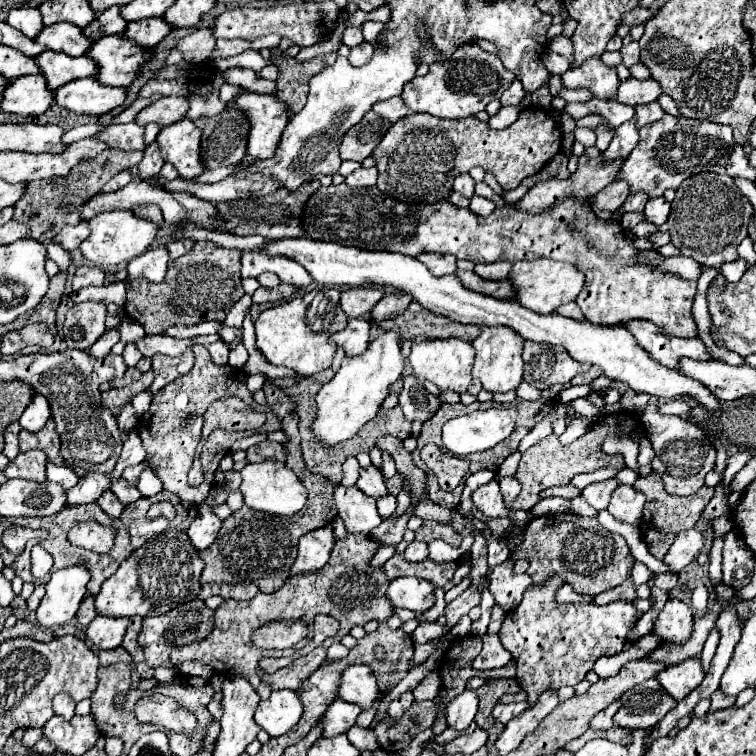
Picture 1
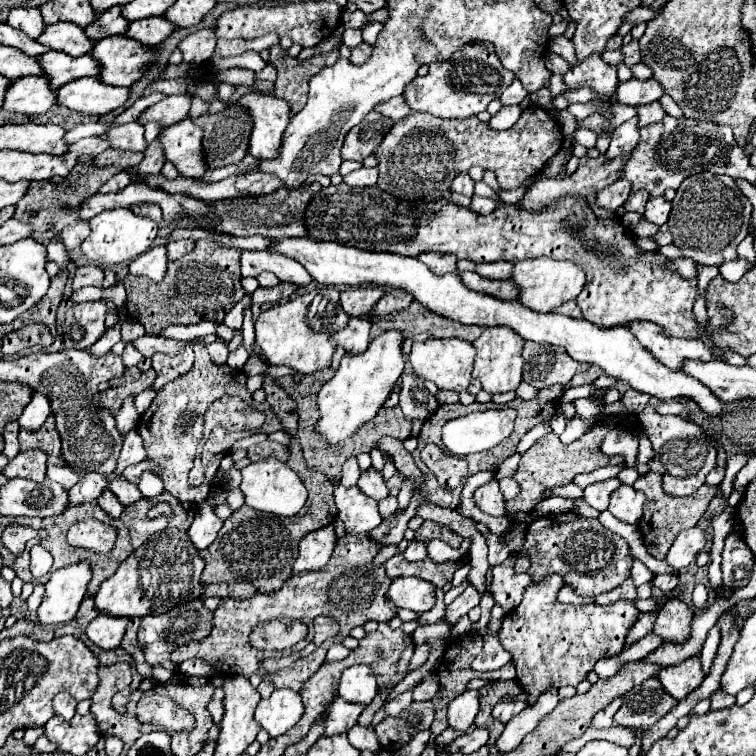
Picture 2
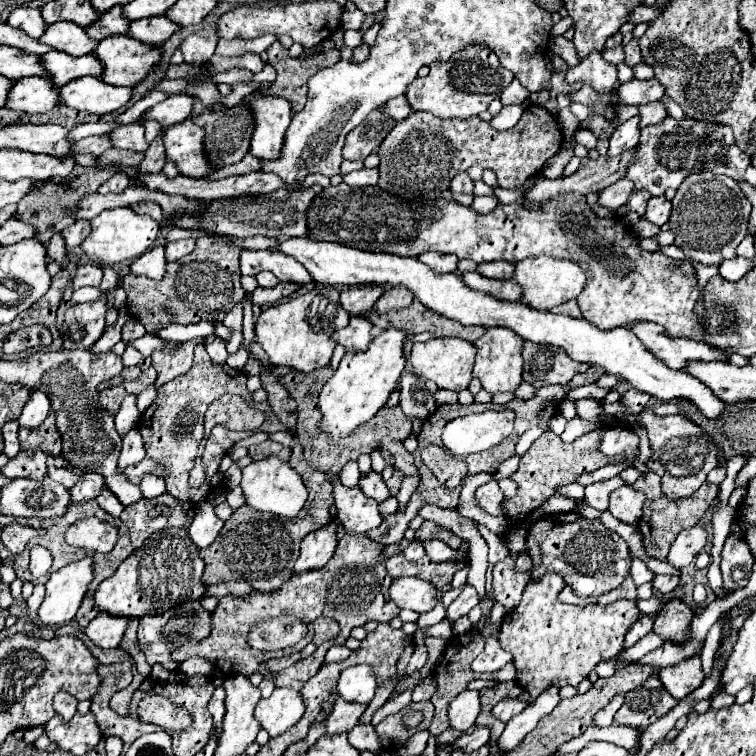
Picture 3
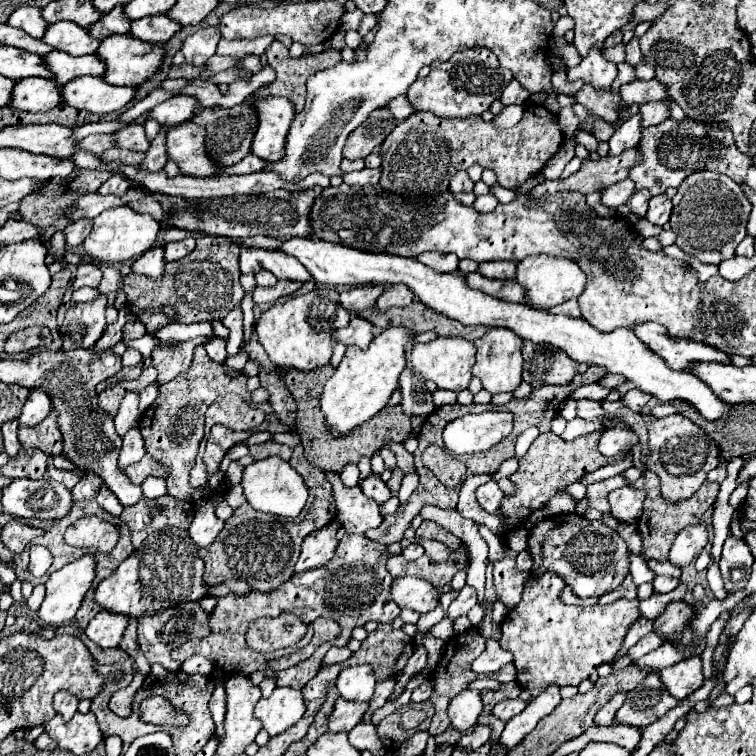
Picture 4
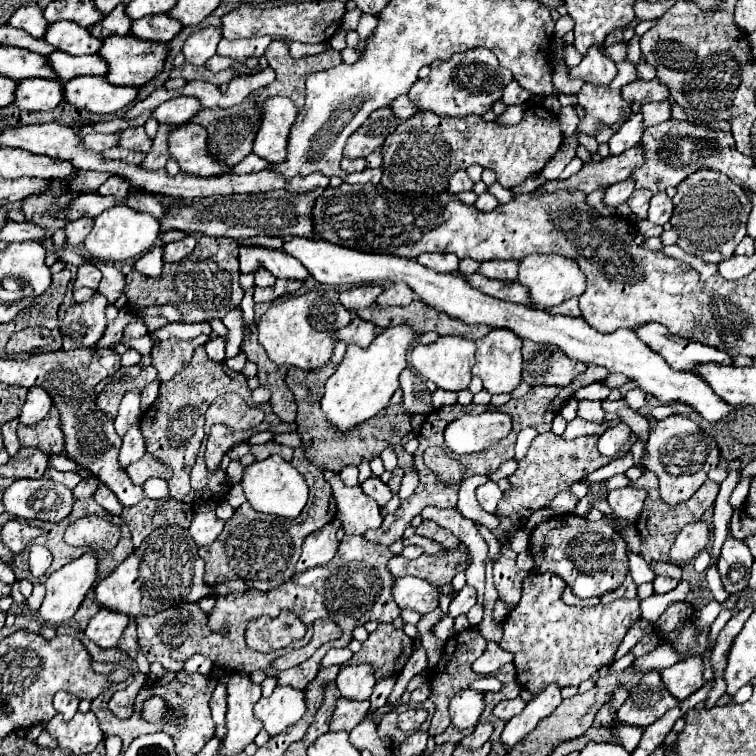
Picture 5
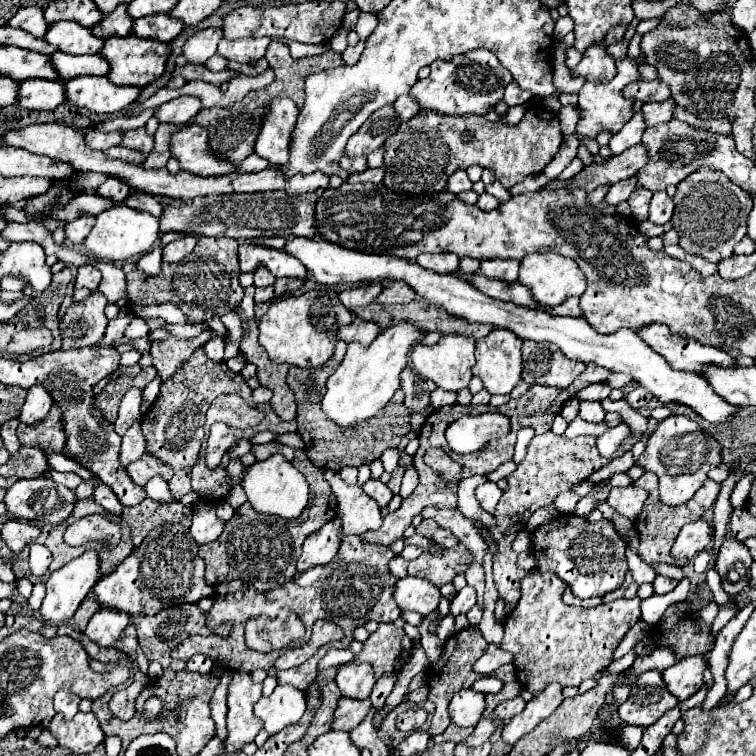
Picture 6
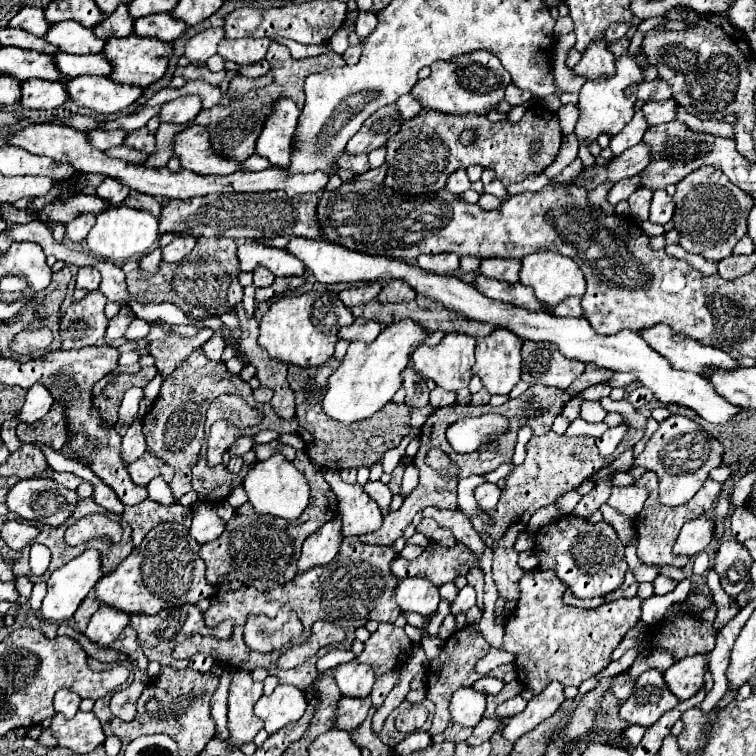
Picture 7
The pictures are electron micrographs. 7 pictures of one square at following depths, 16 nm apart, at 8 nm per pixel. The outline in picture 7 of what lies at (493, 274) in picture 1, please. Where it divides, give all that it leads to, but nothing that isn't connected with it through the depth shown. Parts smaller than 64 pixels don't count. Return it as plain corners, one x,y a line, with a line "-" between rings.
488,258
482,260
480,264
480,274
494,278
494,280
504,280
504,282
518,282
518,272
520,272
520,260
504,260
504,258

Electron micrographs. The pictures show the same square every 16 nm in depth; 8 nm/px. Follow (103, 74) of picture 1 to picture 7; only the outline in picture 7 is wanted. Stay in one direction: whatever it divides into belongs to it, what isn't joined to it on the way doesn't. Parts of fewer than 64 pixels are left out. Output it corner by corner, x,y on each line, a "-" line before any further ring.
126,36
126,38
110,38
104,46
102,52
108,62
112,64
112,74
108,76
116,84
132,84
132,86
148,86
162,78
168,66
168,58
172,54
172,44
160,42
160,40
150,40
150,38
140,38
140,36

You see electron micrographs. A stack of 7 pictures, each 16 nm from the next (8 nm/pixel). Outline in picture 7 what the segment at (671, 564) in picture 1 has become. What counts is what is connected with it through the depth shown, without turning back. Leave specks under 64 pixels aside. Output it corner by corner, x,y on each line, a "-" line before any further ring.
700,516
692,522
686,522
680,530
680,536
674,544
674,556
694,558
698,552
706,550
710,540
714,538
714,524
706,516

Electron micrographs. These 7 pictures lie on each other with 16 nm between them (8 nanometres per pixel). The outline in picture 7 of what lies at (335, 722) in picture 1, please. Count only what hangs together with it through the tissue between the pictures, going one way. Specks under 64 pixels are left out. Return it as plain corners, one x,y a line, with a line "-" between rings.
342,698
340,704
338,704
338,710
336,710
336,724
334,728
336,730
354,730
368,714
370,710
370,698
364,698
364,700
358,700
358,698

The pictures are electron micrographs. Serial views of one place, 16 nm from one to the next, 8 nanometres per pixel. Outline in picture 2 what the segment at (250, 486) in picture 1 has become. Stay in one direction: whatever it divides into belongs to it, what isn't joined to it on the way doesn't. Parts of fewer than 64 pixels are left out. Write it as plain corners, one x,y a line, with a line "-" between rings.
262,460
262,462
254,462
248,464
246,468
242,468
242,484
240,490
246,498
246,504
254,510
260,512
270,512
276,516
294,516
300,512
300,508
306,502
306,488
302,484
302,480
298,478
298,474
294,470
290,470
284,462
280,460

